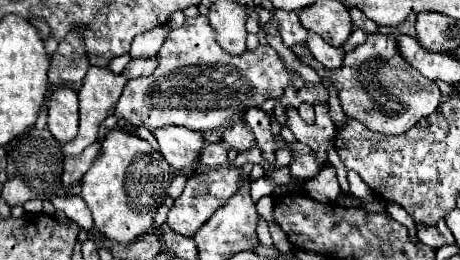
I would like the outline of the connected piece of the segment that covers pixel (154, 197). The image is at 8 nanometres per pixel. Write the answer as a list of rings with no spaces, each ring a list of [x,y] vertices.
[[[121,128],[107,130],[101,142],[101,154],[93,160],[91,168],[83,176],[81,198],[87,202],[95,228],[115,242],[133,242],[143,232],[151,230],[157,208],[167,198],[171,180],[171,166],[153,150],[153,146]]]

